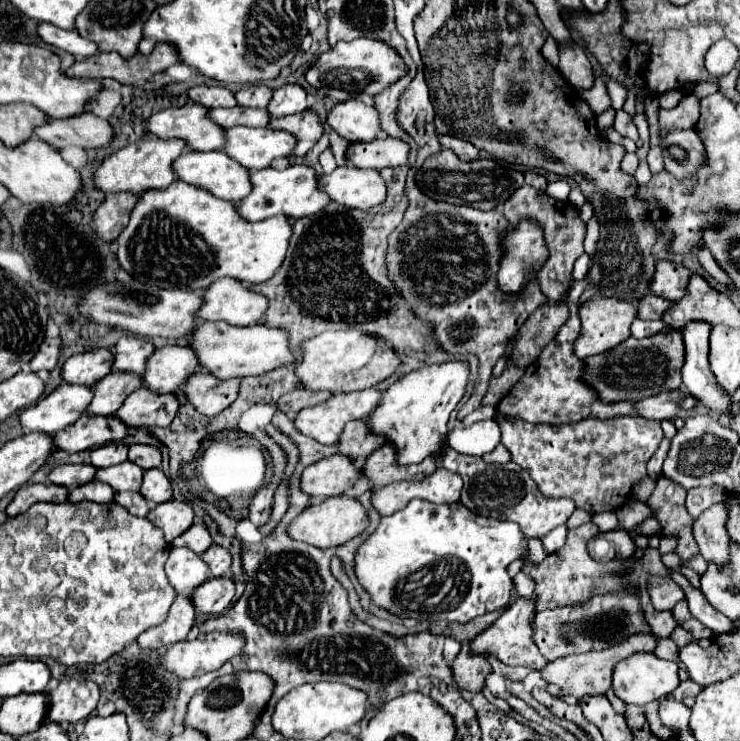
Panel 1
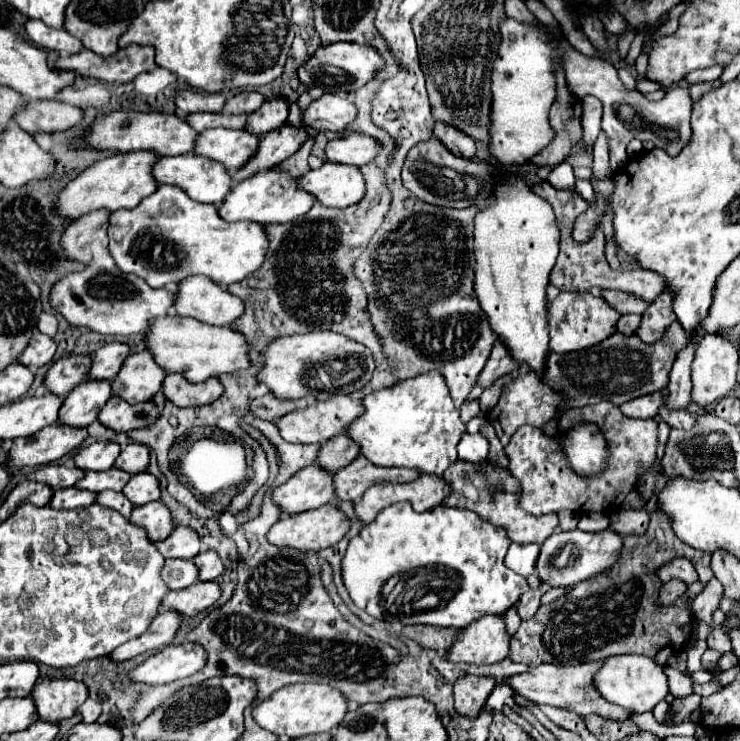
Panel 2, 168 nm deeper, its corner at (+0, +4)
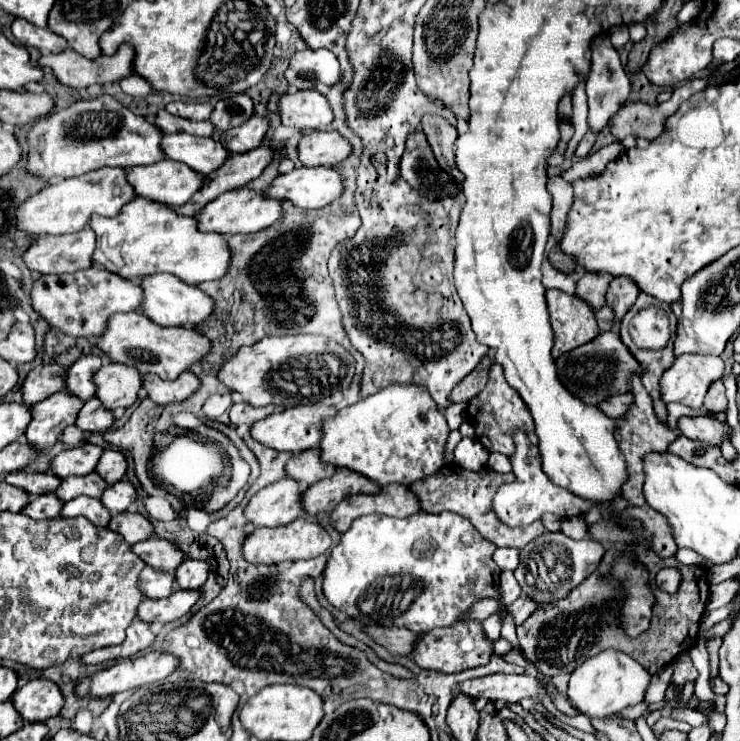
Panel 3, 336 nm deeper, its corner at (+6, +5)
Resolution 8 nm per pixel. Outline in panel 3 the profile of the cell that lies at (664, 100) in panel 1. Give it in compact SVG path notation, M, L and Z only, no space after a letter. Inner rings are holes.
M599 35L593 41L593 69L587 79L587 97L589 97L589 127L599 133L605 125L609 125L611 117L617 113L619 105L627 101L627 95L631 91L631 79L627 71L623 69L623 63L619 59L619 53L613 49L611 41L607 41L607 35Z

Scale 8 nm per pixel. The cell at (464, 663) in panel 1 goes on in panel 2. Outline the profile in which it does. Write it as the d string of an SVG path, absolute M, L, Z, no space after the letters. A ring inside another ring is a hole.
M473 674L461 676L453 686L455 710L465 716L475 716L493 688L495 680L491 676L473 676Z

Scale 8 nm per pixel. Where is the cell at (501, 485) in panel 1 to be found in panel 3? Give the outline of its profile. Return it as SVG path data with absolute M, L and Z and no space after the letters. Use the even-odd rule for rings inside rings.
M445 465L443 469L439 469L439 473L433 473L431 477L425 477L425 479L419 479L415 483L409 485L409 489L419 497L419 503L421 503L421 509L425 513L441 513L441 511L453 511L461 517L467 517L473 527L487 539L491 541L495 547L515 547L515 549L523 549L523 545L527 545L529 541L533 541L535 537L543 535L545 533L545 527L541 521L535 521L531 523L529 527L507 527L503 525L497 515L491 511L491 499L495 495L495 491L499 489L499 485L507 483L507 481L513 481L515 475L513 473L507 473L507 475L501 475L501 473L495 473L487 467L483 467L481 471L467 471L467 469L461 469L459 465Z

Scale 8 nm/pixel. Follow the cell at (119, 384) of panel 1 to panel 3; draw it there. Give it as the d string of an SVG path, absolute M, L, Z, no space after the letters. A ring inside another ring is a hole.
M67 391L53 393L45 401L31 407L31 423L27 425L27 443L35 449L47 449L51 447L61 431L75 423L75 417L79 409L83 407L83 401L73 397Z

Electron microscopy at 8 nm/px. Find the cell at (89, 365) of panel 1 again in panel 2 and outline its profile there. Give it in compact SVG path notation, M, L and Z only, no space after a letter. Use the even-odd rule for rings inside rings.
M71 354L67 358L61 358L49 368L45 376L45 386L57 396L67 396L75 386L87 380L89 366L91 366L89 356Z

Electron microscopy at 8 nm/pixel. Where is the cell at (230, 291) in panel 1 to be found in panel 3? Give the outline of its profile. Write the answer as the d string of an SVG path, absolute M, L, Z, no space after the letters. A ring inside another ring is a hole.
M161 273L161 275L147 275L141 279L141 289L143 289L143 301L139 305L139 309L143 311L143 315L147 315L153 323L169 327L169 325L177 325L177 327L193 327L201 321L205 321L211 311L213 311L213 301L197 287L183 283L181 279Z

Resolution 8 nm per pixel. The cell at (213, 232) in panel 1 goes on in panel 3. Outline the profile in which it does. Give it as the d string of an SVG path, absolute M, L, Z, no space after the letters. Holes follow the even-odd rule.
M143 197L131 199L119 211L117 217L91 217L89 227L97 235L97 247L95 247L95 253L93 253L93 263L103 265L107 271L117 273L123 279L135 281L137 277L145 277L145 275L171 273L171 275L179 277L181 281L185 281L189 285L199 285L203 281L221 279L229 269L231 253L229 253L227 241L221 235L217 235L217 233L201 233L197 229L197 219L195 217L177 215L175 211L167 209L167 205L147 201Z

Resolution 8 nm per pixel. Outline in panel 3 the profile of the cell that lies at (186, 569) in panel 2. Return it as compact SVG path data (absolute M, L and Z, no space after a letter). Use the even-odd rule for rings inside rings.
M145 567L139 575L139 591L143 591L147 599L169 597L175 591L173 583L175 583L173 573L163 573L153 567Z

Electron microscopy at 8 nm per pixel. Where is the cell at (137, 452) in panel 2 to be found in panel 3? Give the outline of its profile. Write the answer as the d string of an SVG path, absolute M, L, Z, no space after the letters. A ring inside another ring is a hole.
M103 449L103 455L101 455L95 471L99 473L99 477L103 477L111 485L111 483L117 483L123 479L123 475L127 471L127 461L119 451Z

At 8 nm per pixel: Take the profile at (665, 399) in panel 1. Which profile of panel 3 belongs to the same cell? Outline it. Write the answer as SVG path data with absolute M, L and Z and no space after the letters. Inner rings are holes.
M623 393L623 395L613 395L613 397L607 397L599 403L599 409L611 417L611 419L619 419L627 409L629 405L633 403L633 397L631 393Z

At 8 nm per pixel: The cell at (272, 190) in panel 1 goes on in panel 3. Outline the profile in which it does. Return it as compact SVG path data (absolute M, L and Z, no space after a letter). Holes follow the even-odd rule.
M249 187L233 189L219 195L215 201L207 203L197 213L197 225L203 233L221 233L221 235L237 235L237 233L257 233L281 217L281 201L269 201L263 193L255 193Z

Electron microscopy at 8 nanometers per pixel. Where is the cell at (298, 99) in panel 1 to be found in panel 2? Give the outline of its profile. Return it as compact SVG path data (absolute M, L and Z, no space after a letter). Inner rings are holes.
M283 96L269 98L269 100L263 102L261 108L257 108L253 114L249 114L245 130L249 130L255 136L263 136L265 132L275 130L281 124L285 124L287 116L289 116L287 98L283 98Z

